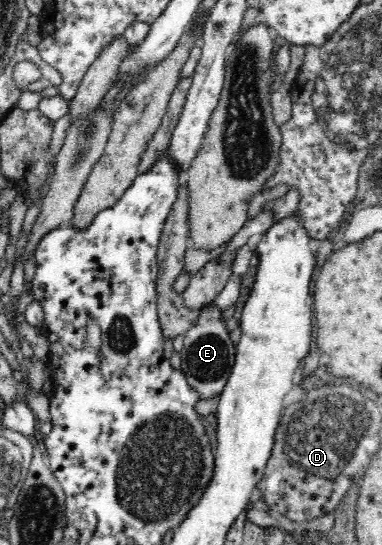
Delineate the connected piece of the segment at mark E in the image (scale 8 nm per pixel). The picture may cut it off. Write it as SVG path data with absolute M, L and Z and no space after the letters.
M206 305L200 320L185 332L181 355L181 369L190 387L201 394L201 400L220 396L230 376L236 349L223 319L223 312L215 306Z

